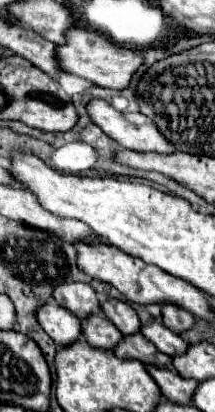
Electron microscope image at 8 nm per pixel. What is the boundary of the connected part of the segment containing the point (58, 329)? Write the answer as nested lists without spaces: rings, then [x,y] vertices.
[[[54,301],[42,305],[36,315],[38,315],[38,323],[42,325],[42,329],[52,337],[52,341],[58,347],[72,345],[82,335],[80,319],[76,315],[72,315],[70,311],[58,307]]]

